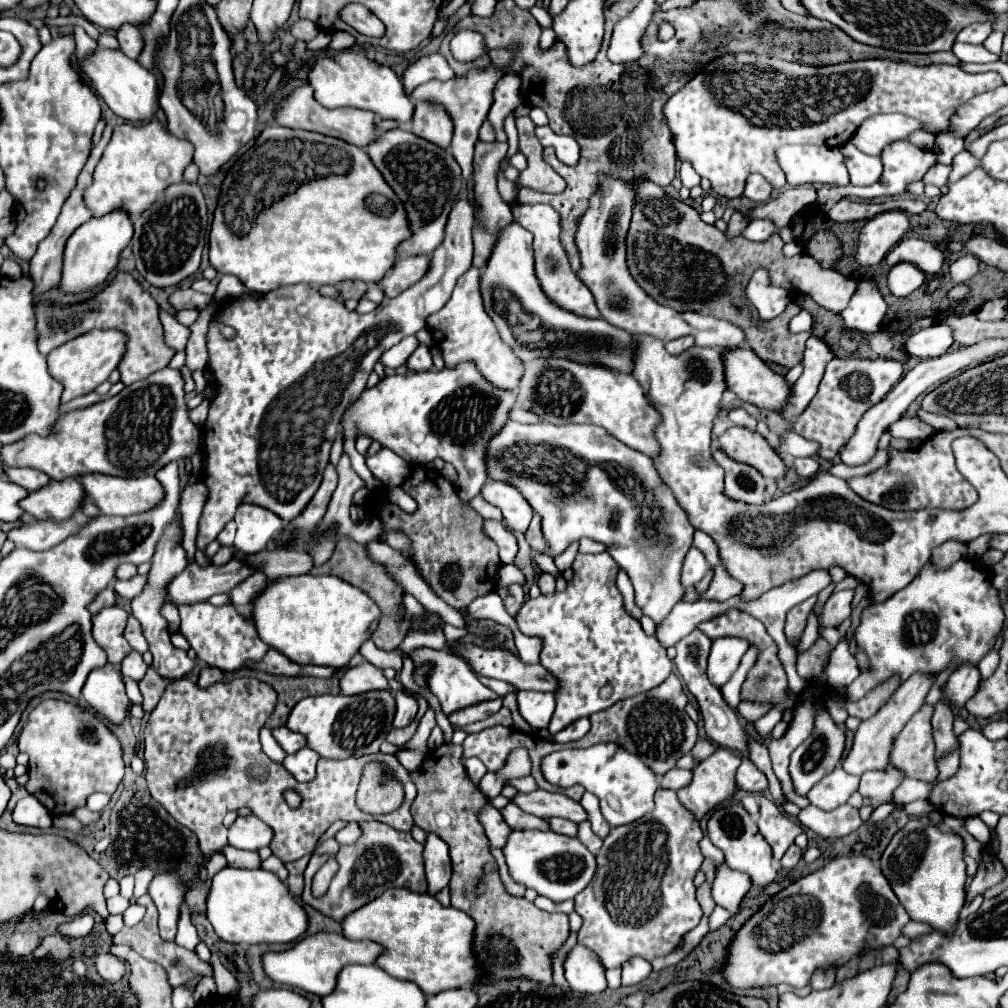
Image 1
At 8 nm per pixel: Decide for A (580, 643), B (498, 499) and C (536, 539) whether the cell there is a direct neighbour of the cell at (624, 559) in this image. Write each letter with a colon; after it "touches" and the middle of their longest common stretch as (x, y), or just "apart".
A: touches (613, 559)
B: touches (516, 489)
C: touches (541, 531)

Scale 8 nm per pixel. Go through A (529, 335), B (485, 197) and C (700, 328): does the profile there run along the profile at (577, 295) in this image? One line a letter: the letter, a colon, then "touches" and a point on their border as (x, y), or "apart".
A: touches (539, 283)
B: touches (511, 213)
C: touches (590, 293)

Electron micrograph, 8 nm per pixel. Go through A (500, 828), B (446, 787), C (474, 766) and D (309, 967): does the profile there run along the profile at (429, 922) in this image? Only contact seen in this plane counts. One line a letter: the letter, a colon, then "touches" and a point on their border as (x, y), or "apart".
A: apart
B: touches (466, 915)
C: apart
D: touches (366, 939)

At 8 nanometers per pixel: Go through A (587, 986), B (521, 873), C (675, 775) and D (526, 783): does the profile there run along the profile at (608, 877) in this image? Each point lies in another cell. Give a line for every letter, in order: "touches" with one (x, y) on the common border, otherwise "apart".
A: touches (594, 953)
B: touches (590, 880)
C: touches (668, 788)
D: apart

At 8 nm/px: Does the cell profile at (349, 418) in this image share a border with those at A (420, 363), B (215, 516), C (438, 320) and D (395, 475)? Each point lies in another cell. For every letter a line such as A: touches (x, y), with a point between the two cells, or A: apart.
A: touches (420, 371)
B: touches (346, 408)
C: touches (481, 376)
D: touches (372, 473)

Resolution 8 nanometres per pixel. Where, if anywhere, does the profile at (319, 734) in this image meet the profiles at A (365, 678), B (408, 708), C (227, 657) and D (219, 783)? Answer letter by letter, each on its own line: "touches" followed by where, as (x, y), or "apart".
A: touches (364, 692)
B: touches (395, 710)
C: apart
D: touches (350, 757)

